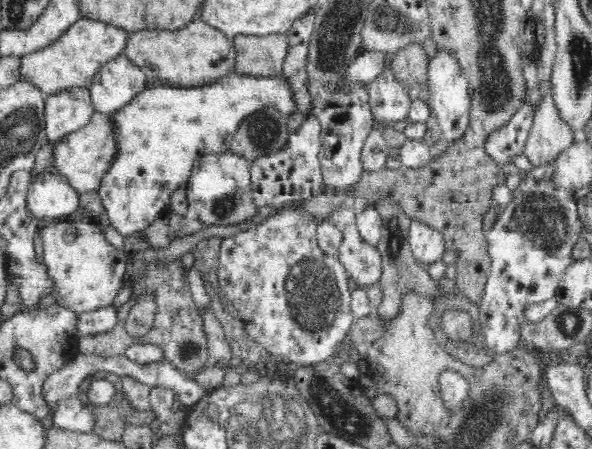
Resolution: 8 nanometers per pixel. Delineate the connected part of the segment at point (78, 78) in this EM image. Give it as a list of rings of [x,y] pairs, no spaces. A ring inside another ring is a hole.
[[[82,16],[60,39],[22,55],[21,77],[31,78],[45,95],[70,87],[91,87],[95,74],[111,59],[125,54],[133,33],[99,19]]]

